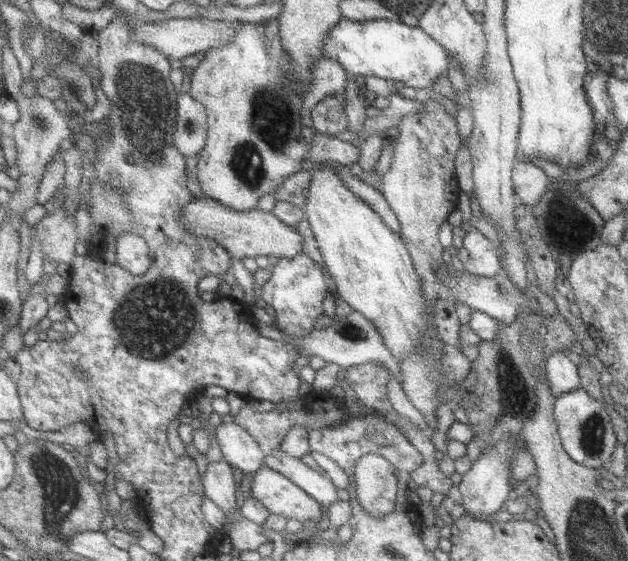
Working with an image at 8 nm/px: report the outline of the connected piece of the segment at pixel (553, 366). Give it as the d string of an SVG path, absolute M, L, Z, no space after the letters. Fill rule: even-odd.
M562 352L548 354L544 367L552 397L579 387L578 370Z

